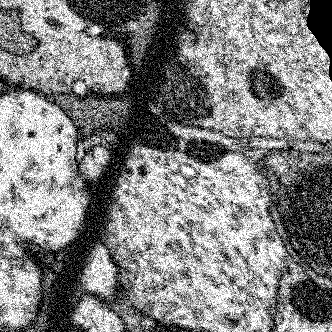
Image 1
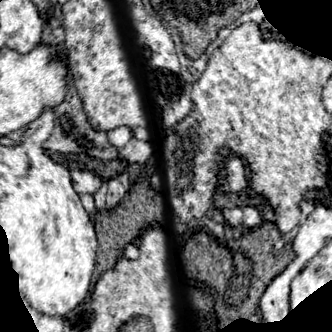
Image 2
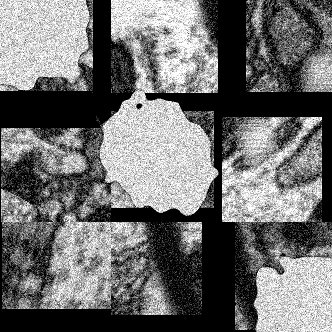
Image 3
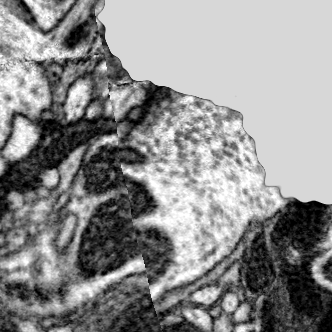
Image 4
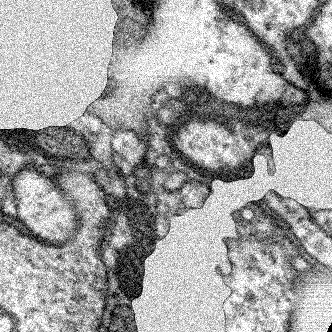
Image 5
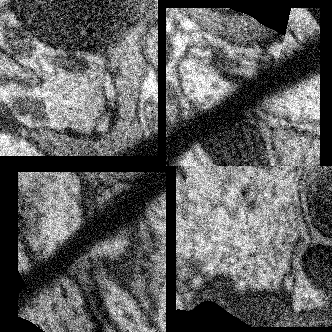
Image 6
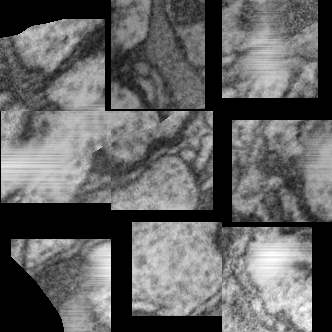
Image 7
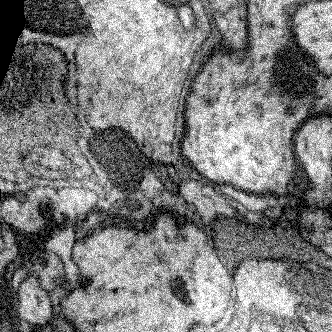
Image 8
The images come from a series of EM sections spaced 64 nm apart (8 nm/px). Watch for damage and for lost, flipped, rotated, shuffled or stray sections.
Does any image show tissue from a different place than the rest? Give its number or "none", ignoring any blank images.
4

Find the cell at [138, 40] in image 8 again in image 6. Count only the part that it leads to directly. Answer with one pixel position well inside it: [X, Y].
[249, 231]

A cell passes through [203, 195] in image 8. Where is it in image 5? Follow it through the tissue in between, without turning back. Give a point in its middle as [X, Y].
[129, 151]

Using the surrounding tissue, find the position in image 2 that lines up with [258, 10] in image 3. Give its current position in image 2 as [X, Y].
[248, 263]

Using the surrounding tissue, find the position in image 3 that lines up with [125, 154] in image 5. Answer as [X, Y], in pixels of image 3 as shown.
[68, 166]

